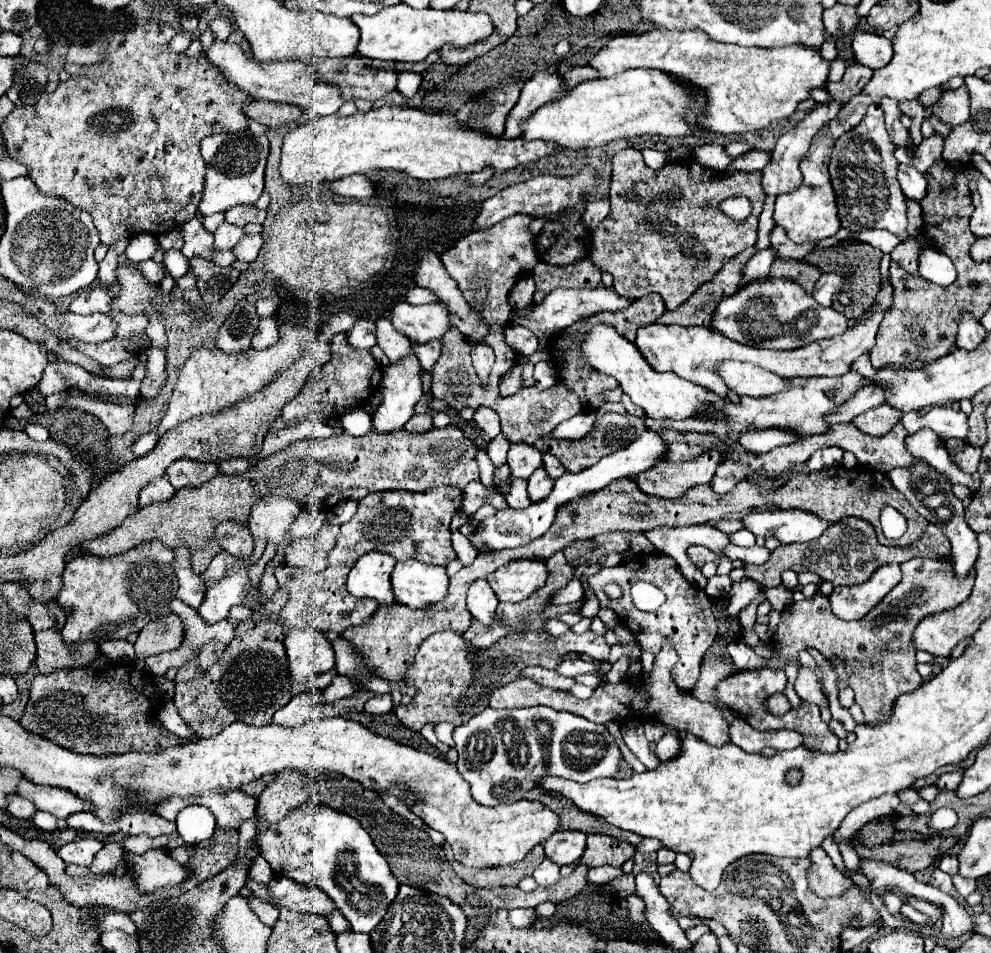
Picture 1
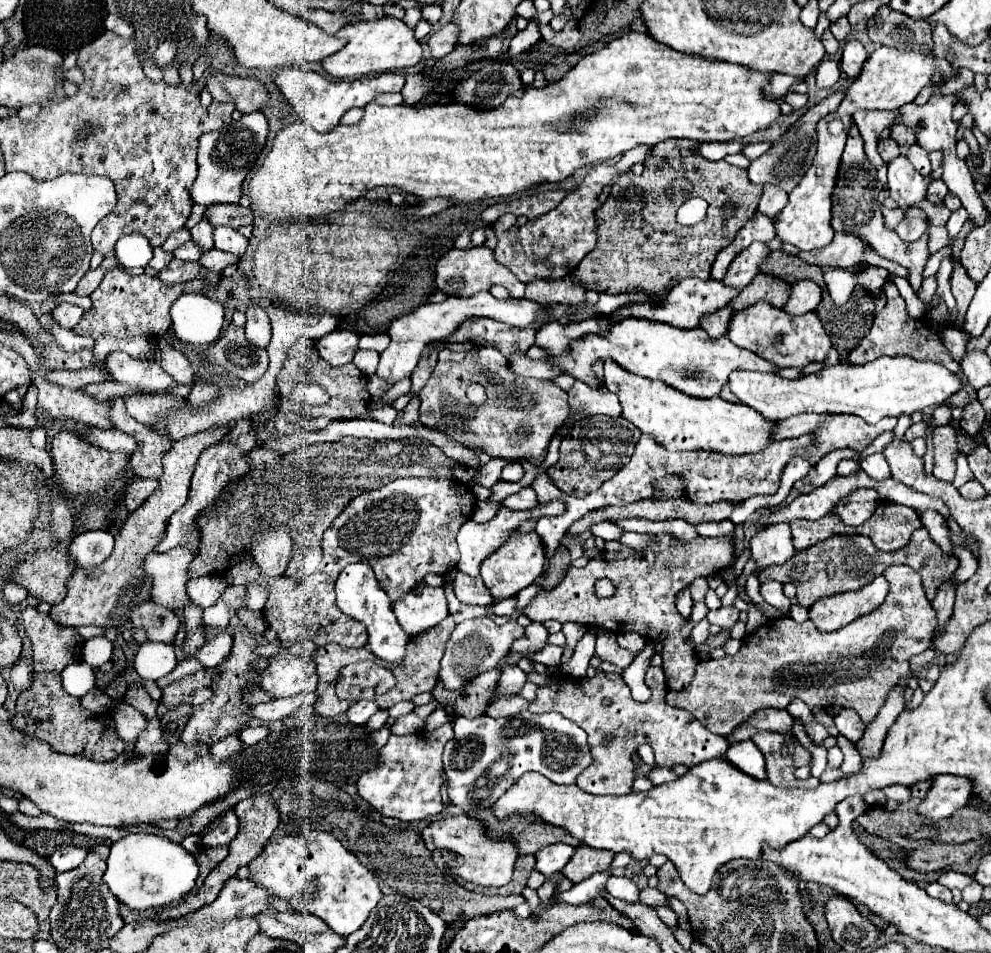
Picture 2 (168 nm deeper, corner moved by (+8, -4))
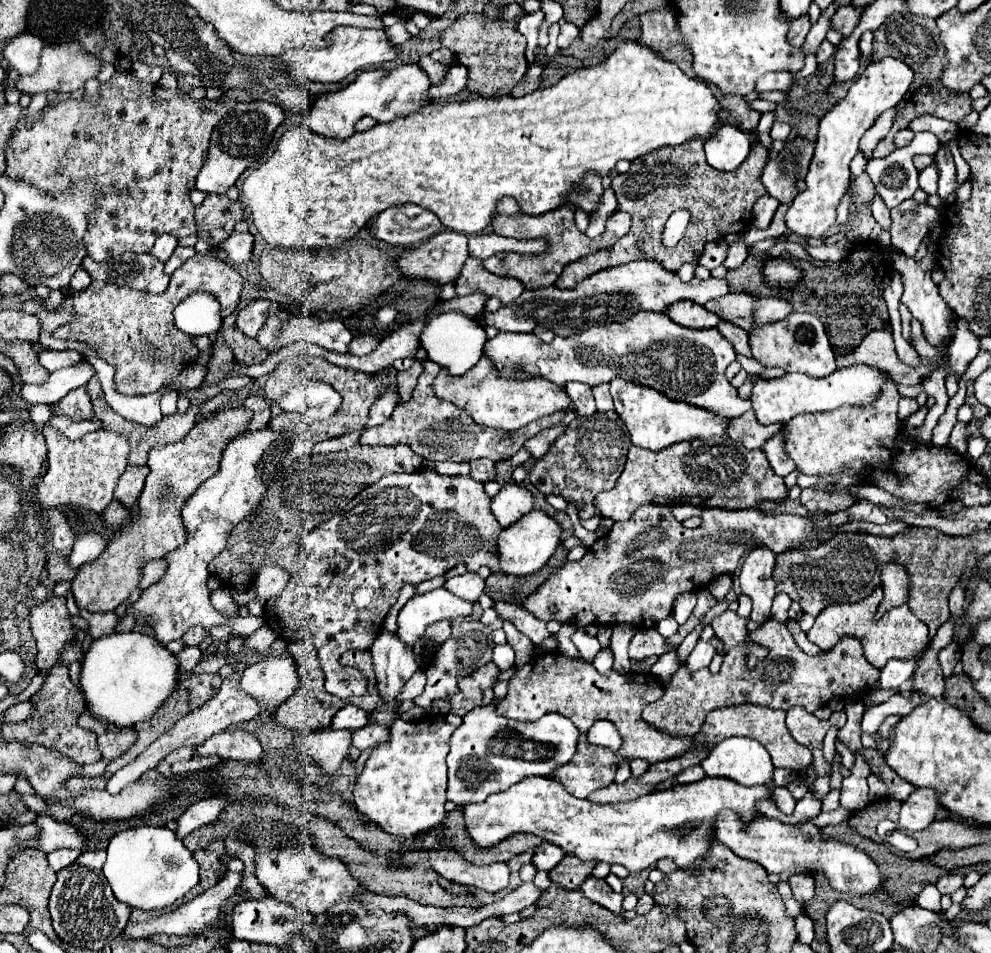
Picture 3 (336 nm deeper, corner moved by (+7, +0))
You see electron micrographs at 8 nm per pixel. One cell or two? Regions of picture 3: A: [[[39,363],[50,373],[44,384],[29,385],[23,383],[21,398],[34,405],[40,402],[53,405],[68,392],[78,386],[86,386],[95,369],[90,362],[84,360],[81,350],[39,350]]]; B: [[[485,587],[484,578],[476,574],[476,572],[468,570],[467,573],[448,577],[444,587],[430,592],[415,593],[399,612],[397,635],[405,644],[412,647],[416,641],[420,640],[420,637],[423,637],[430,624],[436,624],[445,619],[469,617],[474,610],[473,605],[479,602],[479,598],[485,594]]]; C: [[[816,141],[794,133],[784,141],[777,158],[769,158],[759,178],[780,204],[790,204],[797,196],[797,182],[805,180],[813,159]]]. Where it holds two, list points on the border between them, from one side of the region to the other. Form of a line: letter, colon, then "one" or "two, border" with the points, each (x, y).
A: two, border (84, 361), (75, 366), (64, 367), (50, 373)
B: two, border (444, 588), (459, 596), (473, 604)
C: one

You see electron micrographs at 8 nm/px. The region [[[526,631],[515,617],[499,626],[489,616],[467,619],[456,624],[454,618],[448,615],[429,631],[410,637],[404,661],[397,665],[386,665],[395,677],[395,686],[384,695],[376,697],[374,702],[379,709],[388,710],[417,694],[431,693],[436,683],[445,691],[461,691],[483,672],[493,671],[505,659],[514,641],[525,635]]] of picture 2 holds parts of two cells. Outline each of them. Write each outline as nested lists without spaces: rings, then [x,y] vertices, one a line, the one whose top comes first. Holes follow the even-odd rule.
[[[448,615],[440,624],[430,628],[429,631],[423,632],[419,636],[410,637],[407,645],[407,656],[405,656],[404,661],[397,665],[386,665],[387,669],[391,670],[395,677],[395,686],[384,695],[376,697],[374,702],[379,709],[388,710],[398,702],[408,701],[417,694],[431,693],[431,690],[436,687],[439,665],[446,649],[447,640],[450,639],[449,635],[456,628],[456,625],[454,618]]]
[[[489,616],[460,622],[450,633],[450,639],[447,640],[446,649],[440,661],[437,679],[440,688],[445,691],[461,691],[483,672],[493,671],[501,660],[505,659],[514,641],[525,635],[526,631],[527,629],[518,624],[515,617],[501,626]]]

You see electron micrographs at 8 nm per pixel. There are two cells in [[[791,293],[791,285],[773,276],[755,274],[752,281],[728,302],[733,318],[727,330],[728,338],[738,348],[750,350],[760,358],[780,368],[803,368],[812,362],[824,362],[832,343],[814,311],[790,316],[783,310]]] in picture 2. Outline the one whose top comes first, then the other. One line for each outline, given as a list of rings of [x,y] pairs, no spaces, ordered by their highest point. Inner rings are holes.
[[[755,274],[752,281],[739,291],[738,296],[728,302],[733,312],[745,311],[758,302],[767,303],[774,308],[783,308],[791,293],[791,285],[773,276]]]
[[[762,302],[745,311],[733,312],[727,335],[735,346],[758,354],[777,369],[803,368],[812,362],[824,362],[832,347],[830,337],[814,311],[790,316],[783,308],[774,308]]]

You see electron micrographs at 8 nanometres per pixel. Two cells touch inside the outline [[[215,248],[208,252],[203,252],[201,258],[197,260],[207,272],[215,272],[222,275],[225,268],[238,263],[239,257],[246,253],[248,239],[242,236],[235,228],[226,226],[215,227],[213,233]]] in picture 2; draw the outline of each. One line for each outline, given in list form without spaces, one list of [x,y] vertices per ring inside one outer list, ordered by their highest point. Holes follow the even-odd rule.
[[[226,226],[215,227],[213,233],[215,247],[221,252],[229,252],[230,255],[242,257],[248,247],[248,239],[242,236],[235,228]]]
[[[216,247],[208,252],[203,252],[201,258],[197,260],[205,268],[207,272],[215,272],[218,275],[222,275],[225,268],[238,263],[239,256],[230,255],[229,252],[221,252]]]

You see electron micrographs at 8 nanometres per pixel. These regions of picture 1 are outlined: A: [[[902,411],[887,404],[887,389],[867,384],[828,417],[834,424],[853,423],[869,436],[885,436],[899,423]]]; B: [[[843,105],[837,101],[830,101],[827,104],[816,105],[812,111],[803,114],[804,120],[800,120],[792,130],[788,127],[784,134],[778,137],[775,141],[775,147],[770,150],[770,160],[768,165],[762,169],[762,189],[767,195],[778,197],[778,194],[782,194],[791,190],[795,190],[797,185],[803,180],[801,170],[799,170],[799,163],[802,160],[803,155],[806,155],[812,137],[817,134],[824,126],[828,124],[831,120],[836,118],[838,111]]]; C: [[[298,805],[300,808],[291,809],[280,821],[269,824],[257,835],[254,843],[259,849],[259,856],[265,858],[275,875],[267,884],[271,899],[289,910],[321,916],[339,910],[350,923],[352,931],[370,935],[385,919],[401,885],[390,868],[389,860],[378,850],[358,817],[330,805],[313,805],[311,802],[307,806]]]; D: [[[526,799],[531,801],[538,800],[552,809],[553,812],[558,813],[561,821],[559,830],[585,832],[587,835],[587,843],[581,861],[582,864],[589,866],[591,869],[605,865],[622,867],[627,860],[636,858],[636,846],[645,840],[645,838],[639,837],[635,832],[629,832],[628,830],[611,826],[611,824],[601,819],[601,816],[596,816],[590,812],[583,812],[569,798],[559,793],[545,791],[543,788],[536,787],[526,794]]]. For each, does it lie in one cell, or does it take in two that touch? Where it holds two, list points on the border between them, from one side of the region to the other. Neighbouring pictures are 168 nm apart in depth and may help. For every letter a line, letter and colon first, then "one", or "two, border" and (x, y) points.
A: two, border (886, 403), (863, 411), (853, 422)
B: one
C: two, border (275, 877), (287, 877), (304, 883), (307, 886), (321, 889), (338, 909)
D: two, border (587, 835), (590, 833), (605, 833), (623, 839), (635, 847)

